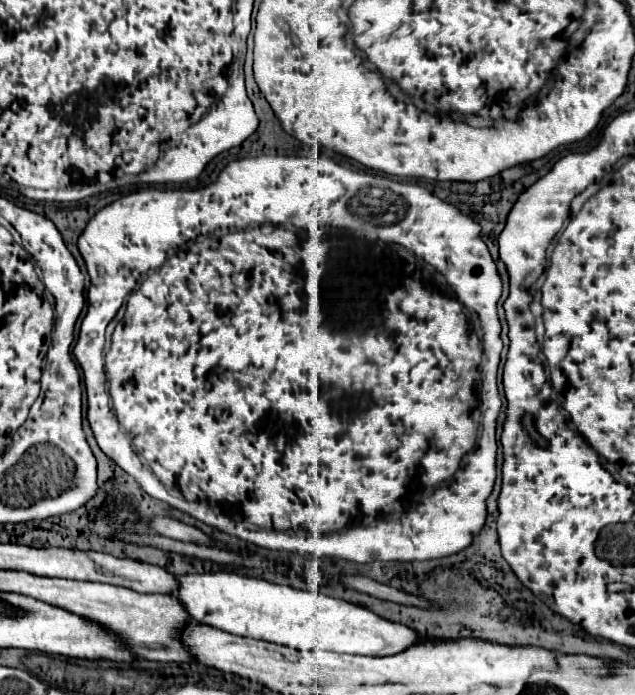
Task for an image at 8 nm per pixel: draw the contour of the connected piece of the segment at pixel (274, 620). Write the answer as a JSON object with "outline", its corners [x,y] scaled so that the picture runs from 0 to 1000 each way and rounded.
{"outline":[[[357,822],[323,824],[323,827],[288,827],[279,833],[282,833],[282,847],[276,850],[276,859],[288,868],[288,873],[298,879],[304,891],[323,899],[342,899],[342,905],[354,905],[380,917],[405,917],[411,922],[430,922],[436,928],[449,928],[468,937],[499,934],[499,937],[603,945],[603,942],[622,942],[666,919],[663,914],[657,914],[650,905],[641,905],[638,899],[616,896],[569,871],[556,871],[540,862],[524,862],[524,859],[506,856],[502,850],[474,850],[474,847],[461,847],[452,842],[433,842],[414,833],[383,830],[373,824],[357,824]]]}

